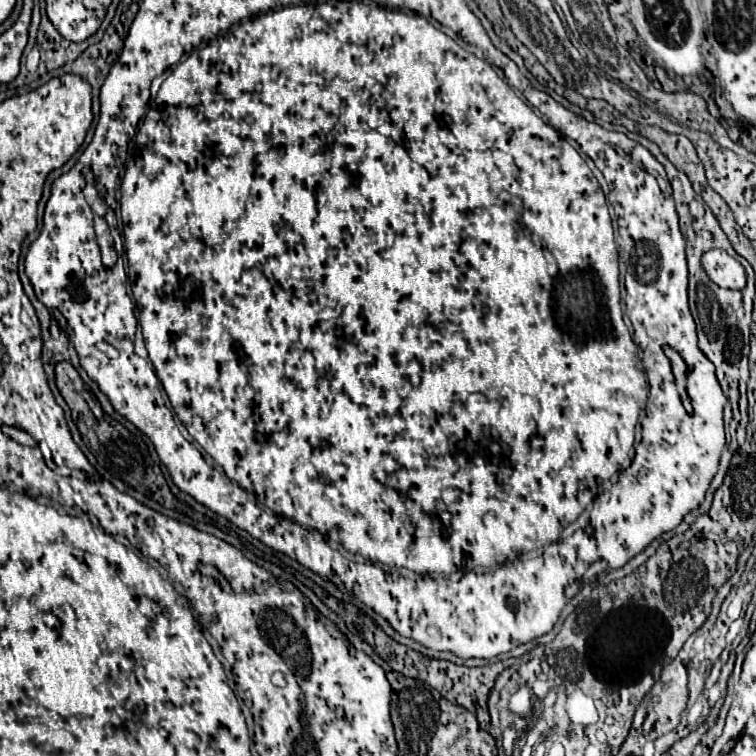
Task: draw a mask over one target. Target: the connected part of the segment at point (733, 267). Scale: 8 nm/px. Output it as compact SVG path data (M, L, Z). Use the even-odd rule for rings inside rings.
M721 249L707 251L703 255L703 267L709 279L723 289L743 289L747 283L747 273L743 265L727 251Z

